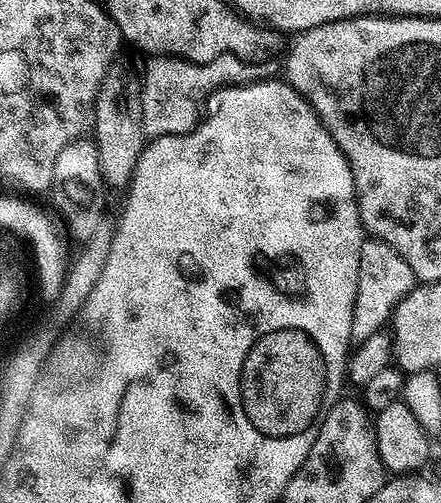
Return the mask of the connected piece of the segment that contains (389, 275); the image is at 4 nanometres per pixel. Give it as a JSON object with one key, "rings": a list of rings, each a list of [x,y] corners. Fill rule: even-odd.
{"rings":[[[379,239],[363,240],[360,247],[360,271],[356,283],[356,303],[352,311],[352,338],[355,342],[368,339],[368,335],[376,335],[387,328],[388,322],[393,318],[394,308],[414,290],[416,278],[412,267],[401,257],[387,241]]]}

